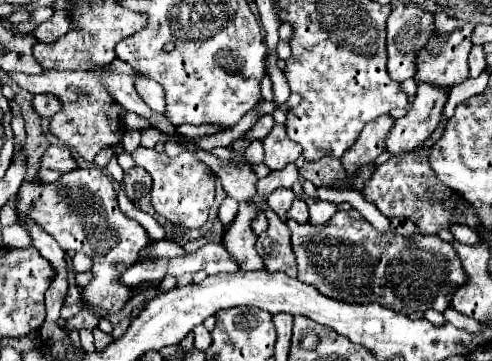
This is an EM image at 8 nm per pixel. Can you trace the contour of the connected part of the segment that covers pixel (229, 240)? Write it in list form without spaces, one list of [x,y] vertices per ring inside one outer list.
[[[240,201],[234,221],[222,233],[222,243],[226,245],[226,249],[230,249],[230,253],[234,253],[234,259],[244,271],[262,269],[262,259],[256,253],[258,235],[250,229],[250,221],[258,211],[260,205],[256,201]]]

